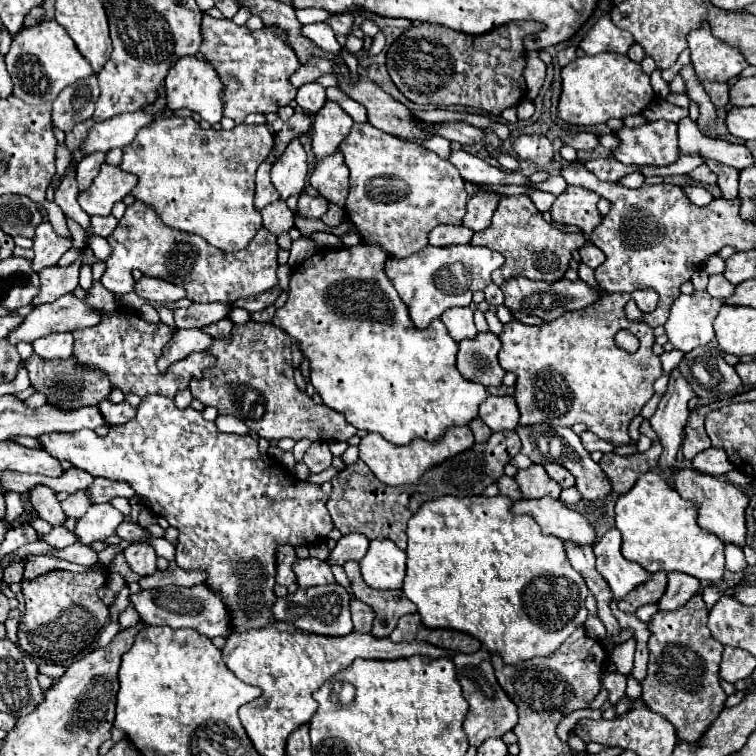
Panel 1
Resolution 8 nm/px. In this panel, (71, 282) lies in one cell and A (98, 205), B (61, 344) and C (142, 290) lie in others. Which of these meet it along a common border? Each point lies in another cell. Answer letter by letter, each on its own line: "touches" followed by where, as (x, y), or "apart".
A: apart
B: apart
C: apart

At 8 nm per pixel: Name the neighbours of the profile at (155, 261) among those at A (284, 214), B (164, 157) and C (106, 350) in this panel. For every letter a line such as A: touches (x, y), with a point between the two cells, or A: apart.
A: touches (269, 231)
B: touches (195, 233)
C: touches (106, 287)

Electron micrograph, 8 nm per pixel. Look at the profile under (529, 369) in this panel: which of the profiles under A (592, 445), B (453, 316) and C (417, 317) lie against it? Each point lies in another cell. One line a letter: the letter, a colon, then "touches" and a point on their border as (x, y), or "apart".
A: touches (601, 437)
B: apart
C: apart

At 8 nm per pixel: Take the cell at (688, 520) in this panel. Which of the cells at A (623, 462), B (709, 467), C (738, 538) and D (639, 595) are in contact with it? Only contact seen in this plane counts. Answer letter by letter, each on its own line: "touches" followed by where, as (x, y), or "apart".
A: touches (633, 484)
B: apart
C: touches (696, 515)
D: touches (659, 571)

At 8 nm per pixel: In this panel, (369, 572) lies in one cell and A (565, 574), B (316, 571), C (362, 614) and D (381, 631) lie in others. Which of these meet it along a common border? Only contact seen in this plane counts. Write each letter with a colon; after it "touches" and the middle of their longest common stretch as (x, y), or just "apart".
A: touches (405, 570)
B: apart
C: apart
D: touches (369, 585)

